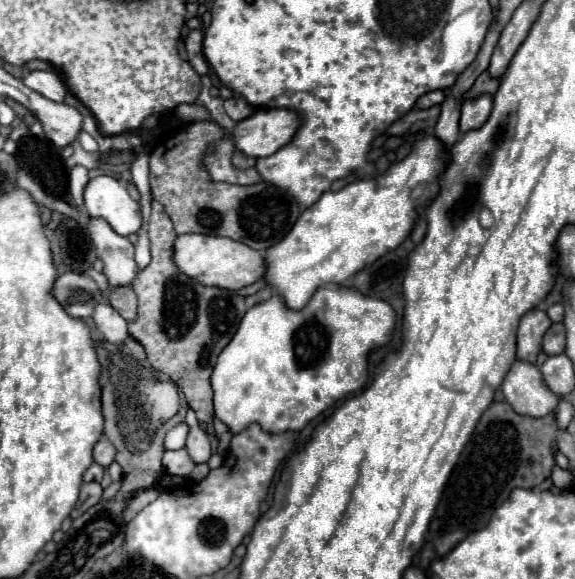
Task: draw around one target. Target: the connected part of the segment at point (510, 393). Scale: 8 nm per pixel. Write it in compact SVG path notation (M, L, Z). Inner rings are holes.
M515 360L501 384L501 392L507 404L521 416L543 418L557 410L559 404L559 396L549 390L539 368L523 360Z

